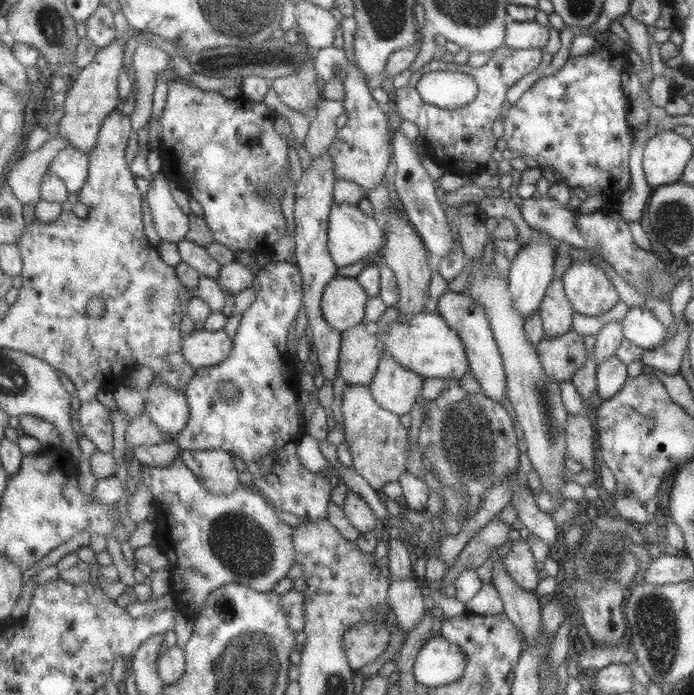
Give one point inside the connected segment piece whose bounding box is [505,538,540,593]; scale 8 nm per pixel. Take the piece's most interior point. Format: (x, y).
(519, 560)

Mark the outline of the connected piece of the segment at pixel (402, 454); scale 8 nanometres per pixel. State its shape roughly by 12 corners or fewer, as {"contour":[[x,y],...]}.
{"contour":[[348,384],[347,442],[382,492],[407,472],[410,429],[371,386]]}

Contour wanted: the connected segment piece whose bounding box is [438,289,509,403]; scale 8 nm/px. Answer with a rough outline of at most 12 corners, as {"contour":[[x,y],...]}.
{"contour":[[448,289],[438,307],[460,331],[482,392],[503,403],[508,374],[487,308]]}

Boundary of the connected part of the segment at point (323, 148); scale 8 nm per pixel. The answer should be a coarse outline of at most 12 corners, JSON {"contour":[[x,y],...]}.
{"contour":[[346,101],[321,103],[306,140],[315,157],[337,142]]}

